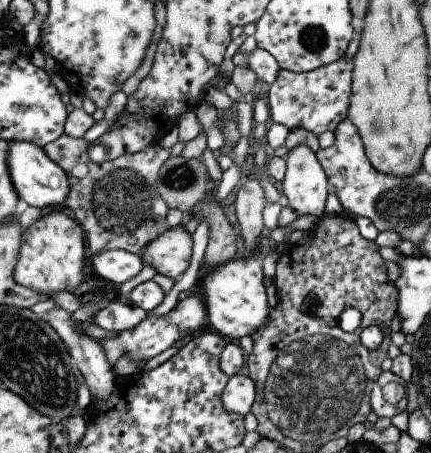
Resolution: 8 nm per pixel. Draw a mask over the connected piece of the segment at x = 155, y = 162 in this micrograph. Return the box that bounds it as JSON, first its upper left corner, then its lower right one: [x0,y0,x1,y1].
[43,134,170,257]

